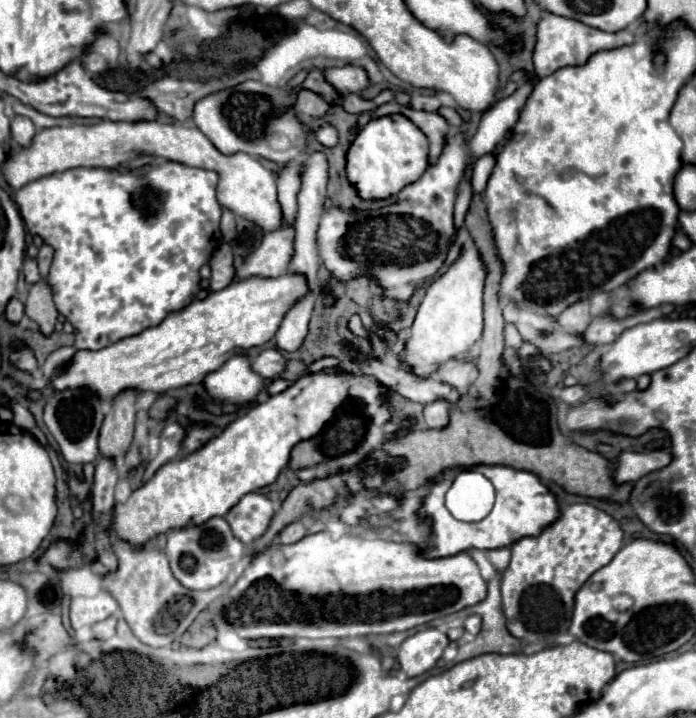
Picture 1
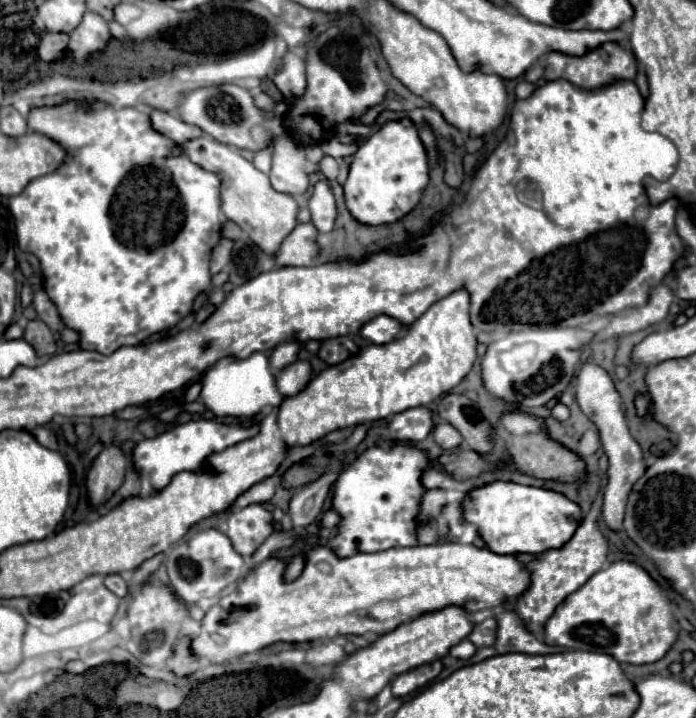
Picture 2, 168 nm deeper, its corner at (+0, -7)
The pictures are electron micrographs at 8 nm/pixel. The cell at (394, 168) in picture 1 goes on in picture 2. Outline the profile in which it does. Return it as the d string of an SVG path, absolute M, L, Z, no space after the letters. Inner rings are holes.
M408 117L388 121L354 153L350 173L344 183L346 207L350 215L364 225L394 223L418 205L426 185L428 155L418 135L416 123Z

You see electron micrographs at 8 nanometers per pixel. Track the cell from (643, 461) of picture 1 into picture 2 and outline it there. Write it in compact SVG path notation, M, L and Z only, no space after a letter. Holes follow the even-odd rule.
M588 361L580 367L578 377L576 377L576 399L580 409L590 417L590 421L598 427L600 431L600 441L604 447L604 453L608 455L608 487L604 493L604 507L602 507L602 517L606 521L606 527L612 531L620 531L622 529L622 519L624 519L624 507L628 501L628 495L632 491L632 485L642 477L642 473L646 471L646 465L642 461L642 451L638 447L638 443L632 439L628 425L626 425L626 417L620 409L620 395L614 387L612 377L596 363Z

